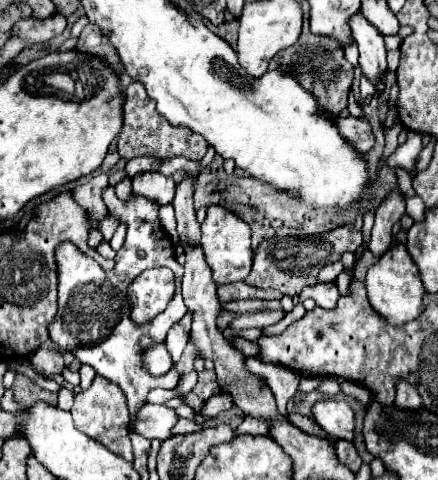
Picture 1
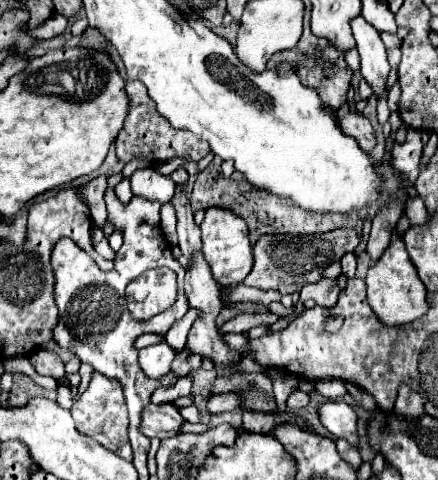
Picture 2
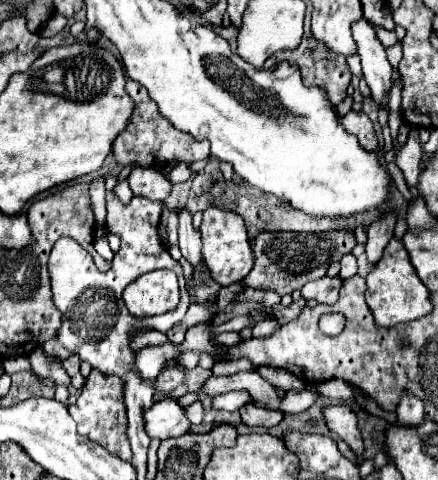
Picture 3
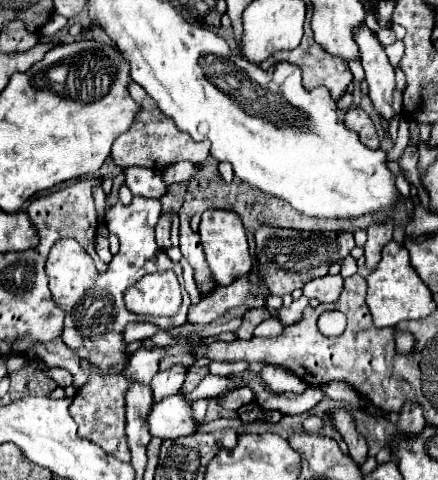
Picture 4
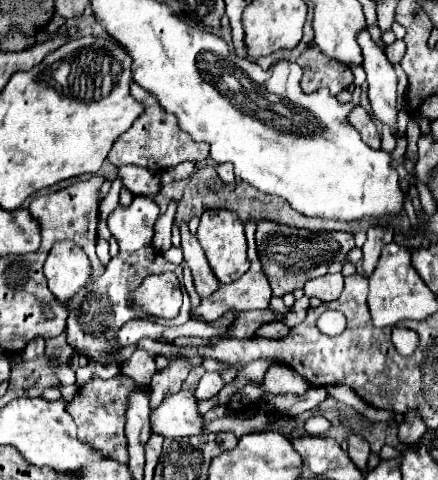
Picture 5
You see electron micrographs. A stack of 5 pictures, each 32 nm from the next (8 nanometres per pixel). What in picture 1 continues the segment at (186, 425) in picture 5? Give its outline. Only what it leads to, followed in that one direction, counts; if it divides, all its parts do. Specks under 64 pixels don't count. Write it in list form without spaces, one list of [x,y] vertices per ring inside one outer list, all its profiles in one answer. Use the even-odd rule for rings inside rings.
[[[146,404],[140,410],[140,416],[134,424],[136,432],[140,432],[142,436],[146,436],[148,440],[166,440],[172,436],[172,428],[176,426],[178,416],[172,408],[168,406],[154,406],[154,404]]]

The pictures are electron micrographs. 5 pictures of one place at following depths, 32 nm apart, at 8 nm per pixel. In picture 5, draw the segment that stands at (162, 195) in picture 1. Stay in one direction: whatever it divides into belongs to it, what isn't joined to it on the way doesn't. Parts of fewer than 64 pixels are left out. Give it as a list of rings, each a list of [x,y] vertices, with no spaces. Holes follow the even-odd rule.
[[[118,166],[118,176],[134,196],[152,196],[160,188],[160,176],[136,166]]]

